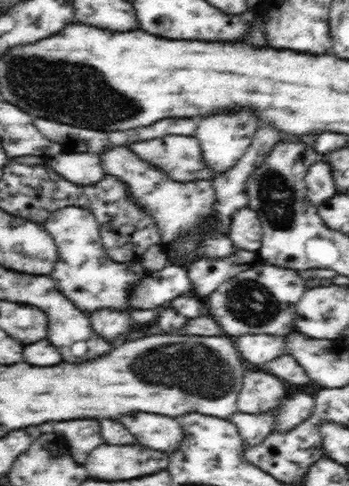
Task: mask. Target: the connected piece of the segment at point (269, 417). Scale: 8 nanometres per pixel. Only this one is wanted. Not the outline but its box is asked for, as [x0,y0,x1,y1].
[229,403,281,447]

